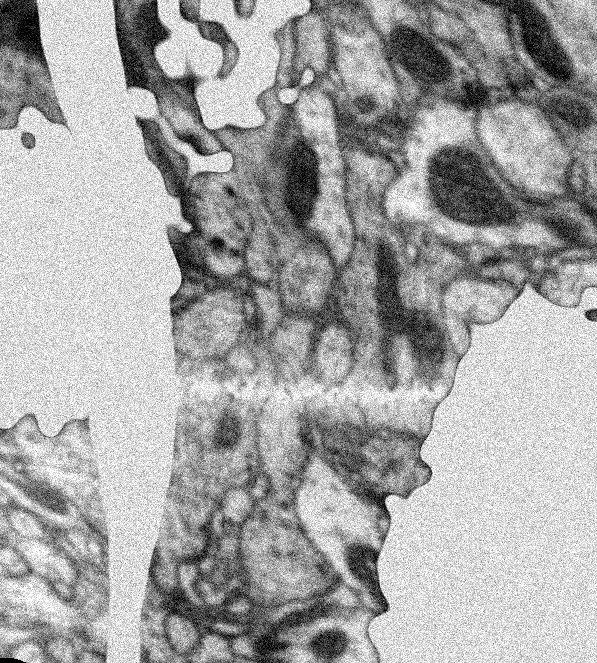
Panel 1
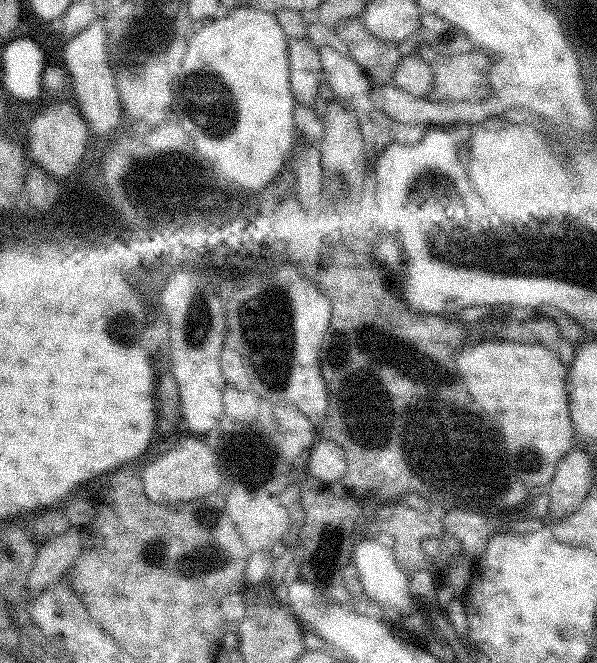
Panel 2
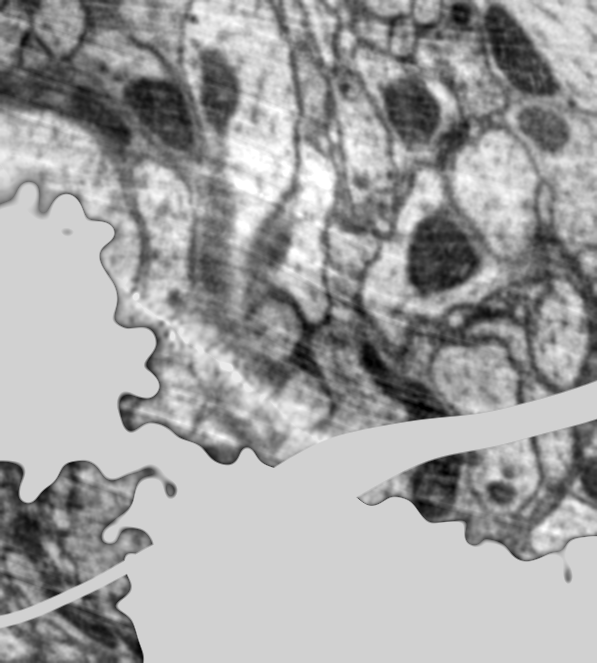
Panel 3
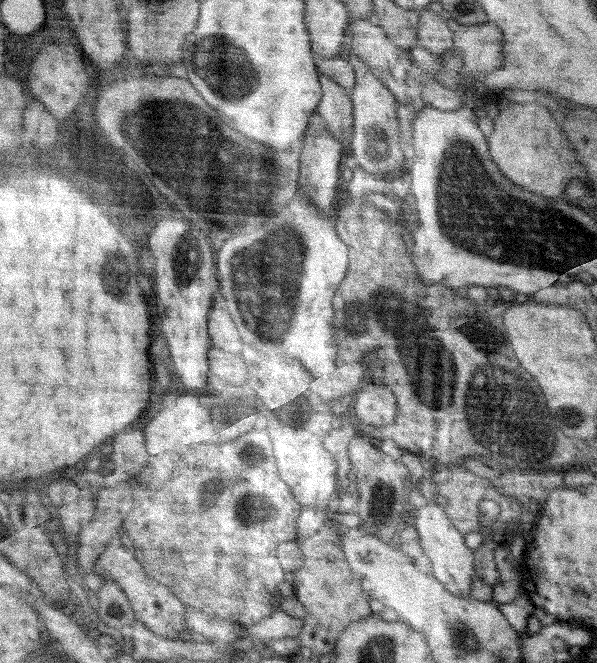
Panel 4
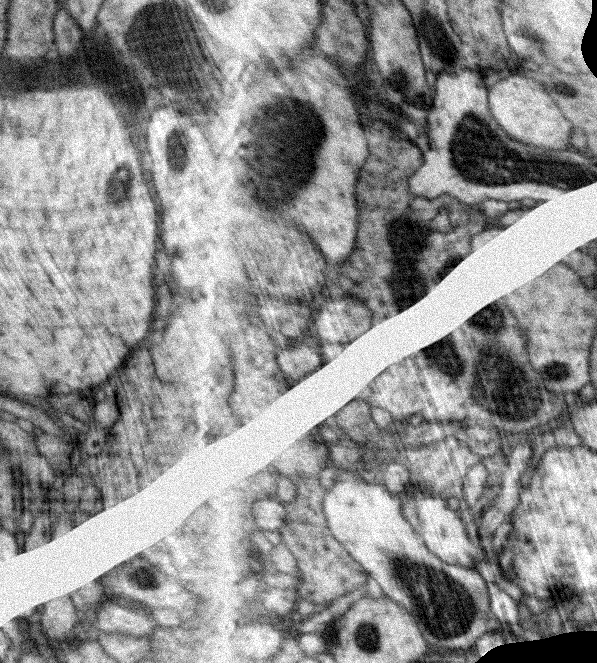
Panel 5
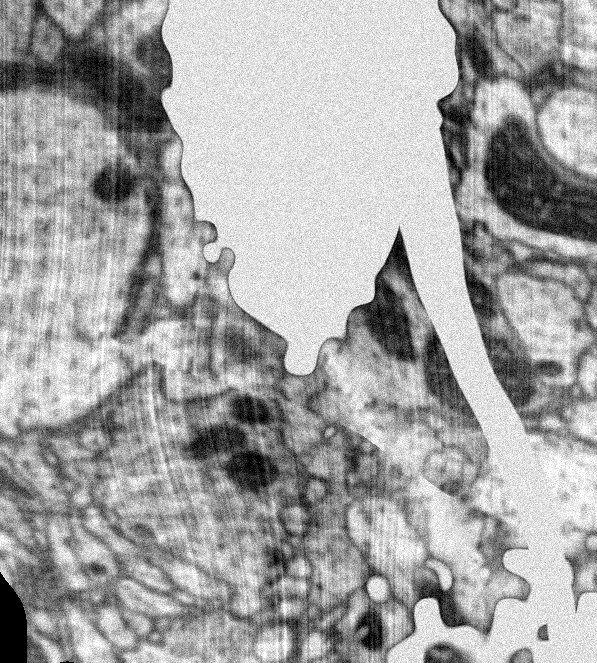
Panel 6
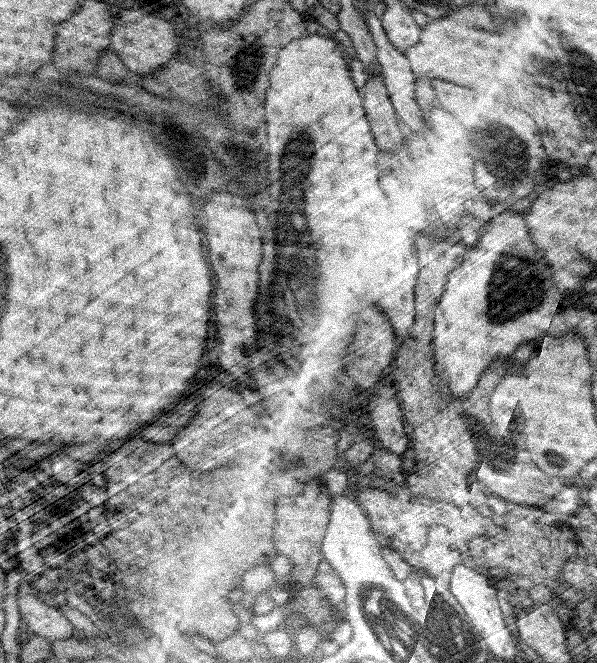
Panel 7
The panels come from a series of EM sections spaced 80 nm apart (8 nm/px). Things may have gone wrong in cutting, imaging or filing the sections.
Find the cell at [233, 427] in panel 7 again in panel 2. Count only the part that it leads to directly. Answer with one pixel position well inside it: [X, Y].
[184, 476]

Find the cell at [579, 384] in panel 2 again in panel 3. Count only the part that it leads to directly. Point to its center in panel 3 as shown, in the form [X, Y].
[557, 316]

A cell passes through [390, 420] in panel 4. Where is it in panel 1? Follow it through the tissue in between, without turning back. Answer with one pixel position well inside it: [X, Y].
[333, 352]

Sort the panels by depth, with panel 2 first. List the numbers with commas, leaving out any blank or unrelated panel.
2, 4, 6, 5, 1, 3, 7

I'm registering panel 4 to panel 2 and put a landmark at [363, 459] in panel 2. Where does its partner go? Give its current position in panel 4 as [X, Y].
[420, 418]

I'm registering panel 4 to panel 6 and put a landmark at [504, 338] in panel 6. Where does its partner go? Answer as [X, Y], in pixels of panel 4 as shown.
[518, 385]

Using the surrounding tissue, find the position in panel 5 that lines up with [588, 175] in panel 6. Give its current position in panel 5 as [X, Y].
[545, 140]

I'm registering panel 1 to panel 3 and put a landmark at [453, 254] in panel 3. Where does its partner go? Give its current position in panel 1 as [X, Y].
[473, 200]

